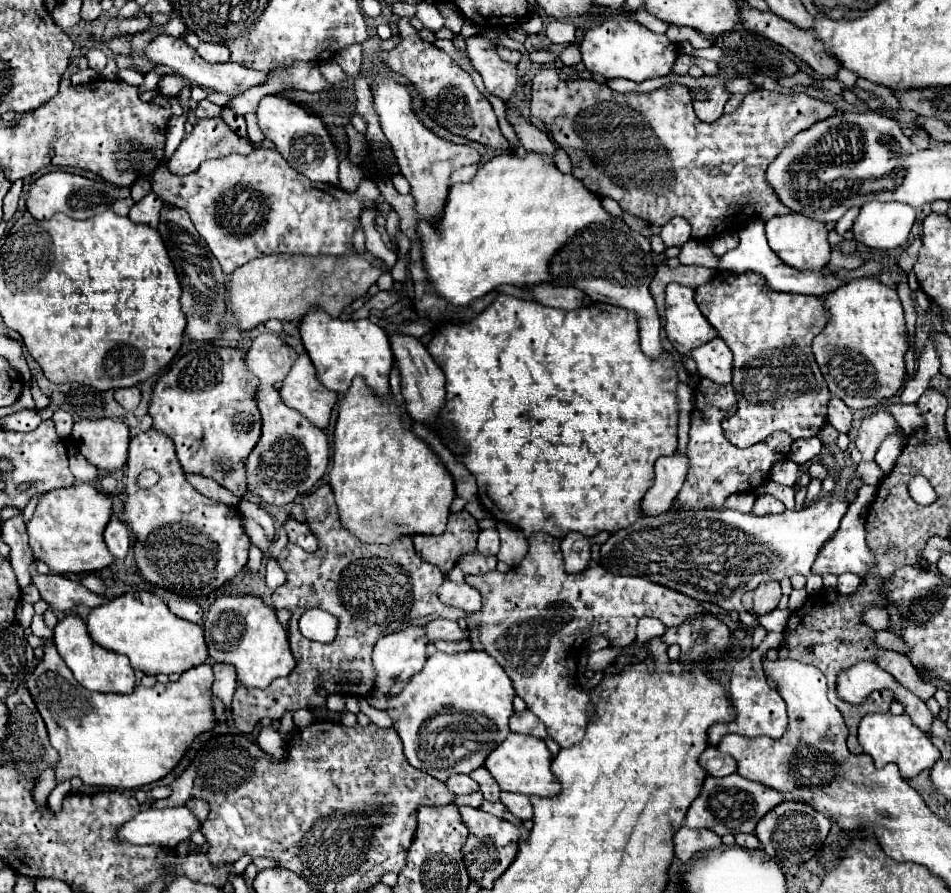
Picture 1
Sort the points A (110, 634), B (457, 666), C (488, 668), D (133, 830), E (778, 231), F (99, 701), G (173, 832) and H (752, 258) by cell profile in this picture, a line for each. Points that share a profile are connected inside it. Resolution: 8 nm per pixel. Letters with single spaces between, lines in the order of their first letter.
A
B C
D G
E
F
H

